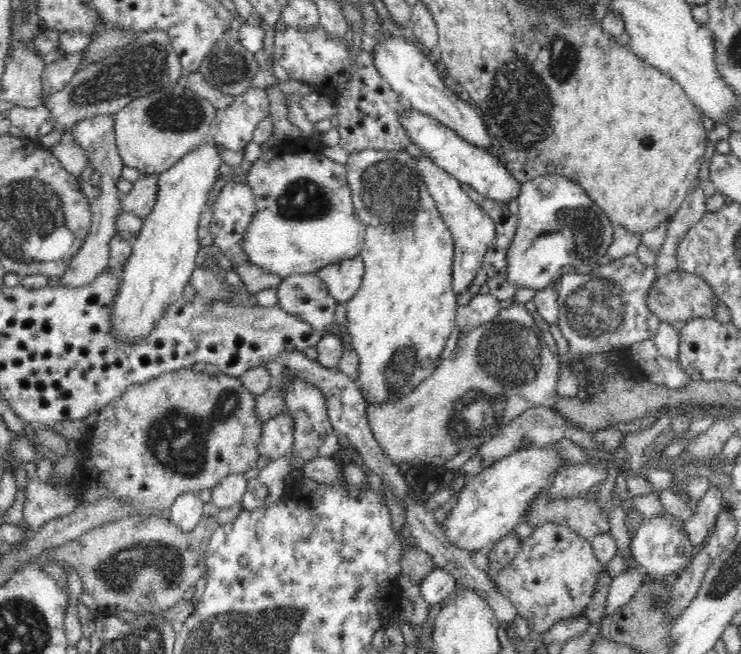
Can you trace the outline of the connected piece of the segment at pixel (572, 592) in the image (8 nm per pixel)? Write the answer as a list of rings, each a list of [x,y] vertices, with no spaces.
[[[544,522],[531,536],[522,539],[516,558],[494,580],[499,592],[512,602],[519,616],[526,618],[538,635],[550,630],[559,620],[583,615],[604,570],[607,566],[596,557],[590,540],[581,538],[568,526]]]

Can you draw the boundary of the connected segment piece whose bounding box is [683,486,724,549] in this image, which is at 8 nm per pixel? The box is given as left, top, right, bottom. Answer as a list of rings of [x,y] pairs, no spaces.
[[[710,486],[708,492],[694,505],[694,510],[694,516],[683,524],[692,545],[700,549],[707,542],[718,516],[724,510],[722,489],[719,486]]]

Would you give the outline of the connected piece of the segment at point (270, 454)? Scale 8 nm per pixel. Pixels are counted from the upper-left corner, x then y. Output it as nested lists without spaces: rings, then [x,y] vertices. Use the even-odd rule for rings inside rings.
[[[282,411],[263,423],[262,436],[258,444],[260,456],[272,461],[276,460],[292,450],[293,444],[294,421],[288,413]]]

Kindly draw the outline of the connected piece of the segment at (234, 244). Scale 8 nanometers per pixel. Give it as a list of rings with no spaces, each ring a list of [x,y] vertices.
[[[229,181],[220,191],[212,205],[213,215],[209,231],[213,234],[213,244],[218,246],[220,252],[230,260],[233,266],[239,266],[248,261],[248,255],[242,247],[242,238],[246,228],[252,222],[252,216],[256,212],[256,199],[249,184],[237,184]]]

